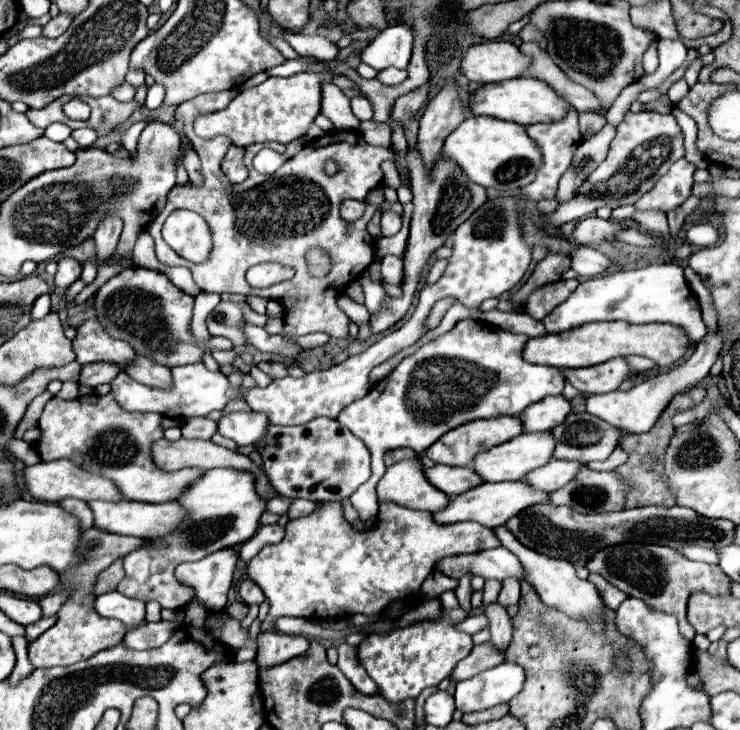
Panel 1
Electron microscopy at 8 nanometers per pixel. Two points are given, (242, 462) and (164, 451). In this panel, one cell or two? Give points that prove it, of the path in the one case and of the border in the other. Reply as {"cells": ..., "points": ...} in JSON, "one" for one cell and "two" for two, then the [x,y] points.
{"cells":"one","points":[[203,460]]}

